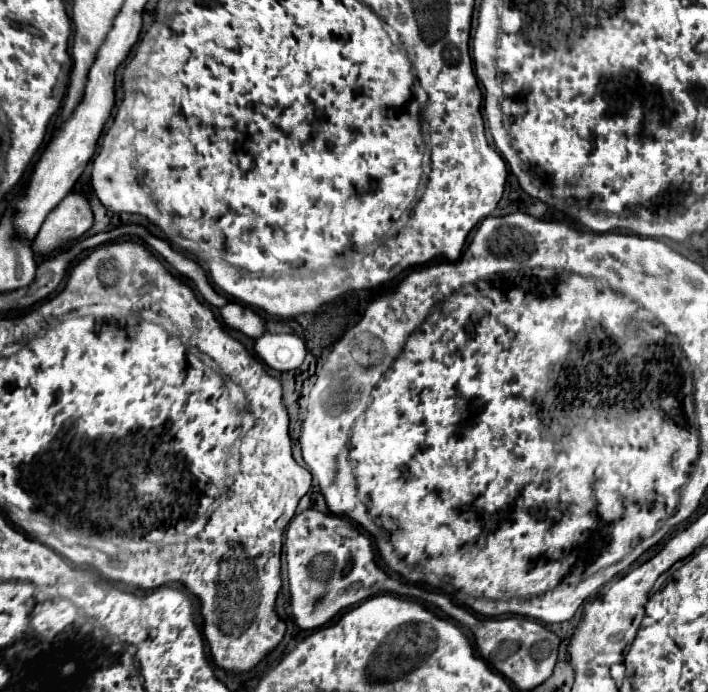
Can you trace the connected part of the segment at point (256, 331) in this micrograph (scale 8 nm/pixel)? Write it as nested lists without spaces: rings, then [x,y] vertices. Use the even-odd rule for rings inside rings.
[[[227,303],[221,307],[221,317],[227,327],[245,333],[247,337],[261,337],[265,333],[265,321],[249,307],[243,303]]]

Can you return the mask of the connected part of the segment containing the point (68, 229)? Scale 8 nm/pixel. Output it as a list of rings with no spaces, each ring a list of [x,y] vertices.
[[[71,193],[61,201],[61,207],[49,215],[35,237],[31,249],[35,253],[53,253],[67,243],[83,237],[93,225],[93,213],[87,203],[79,193]]]

